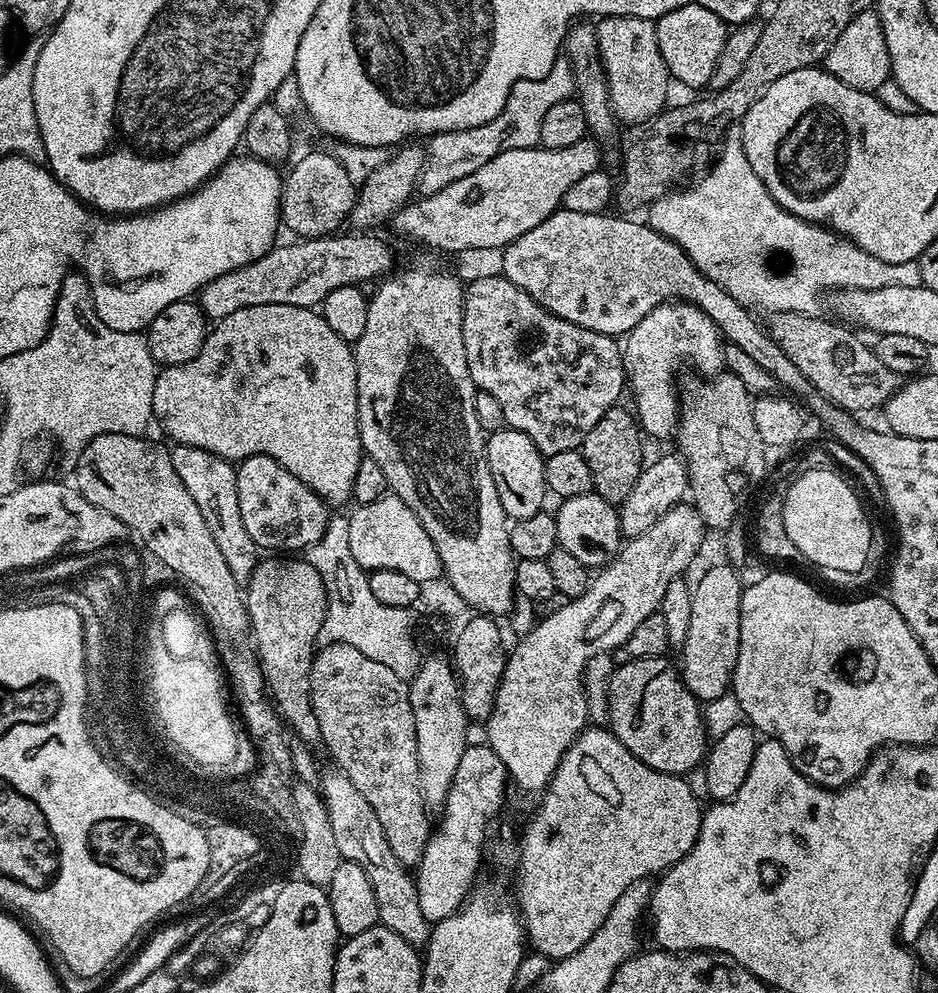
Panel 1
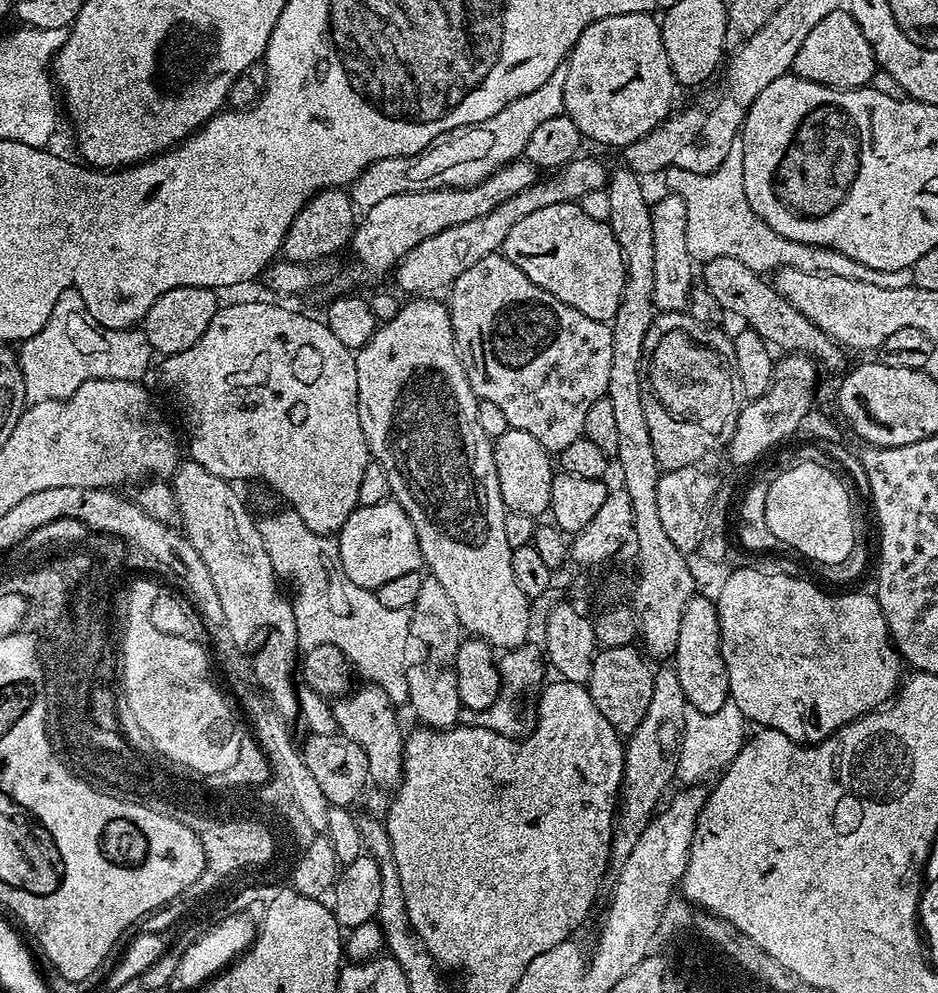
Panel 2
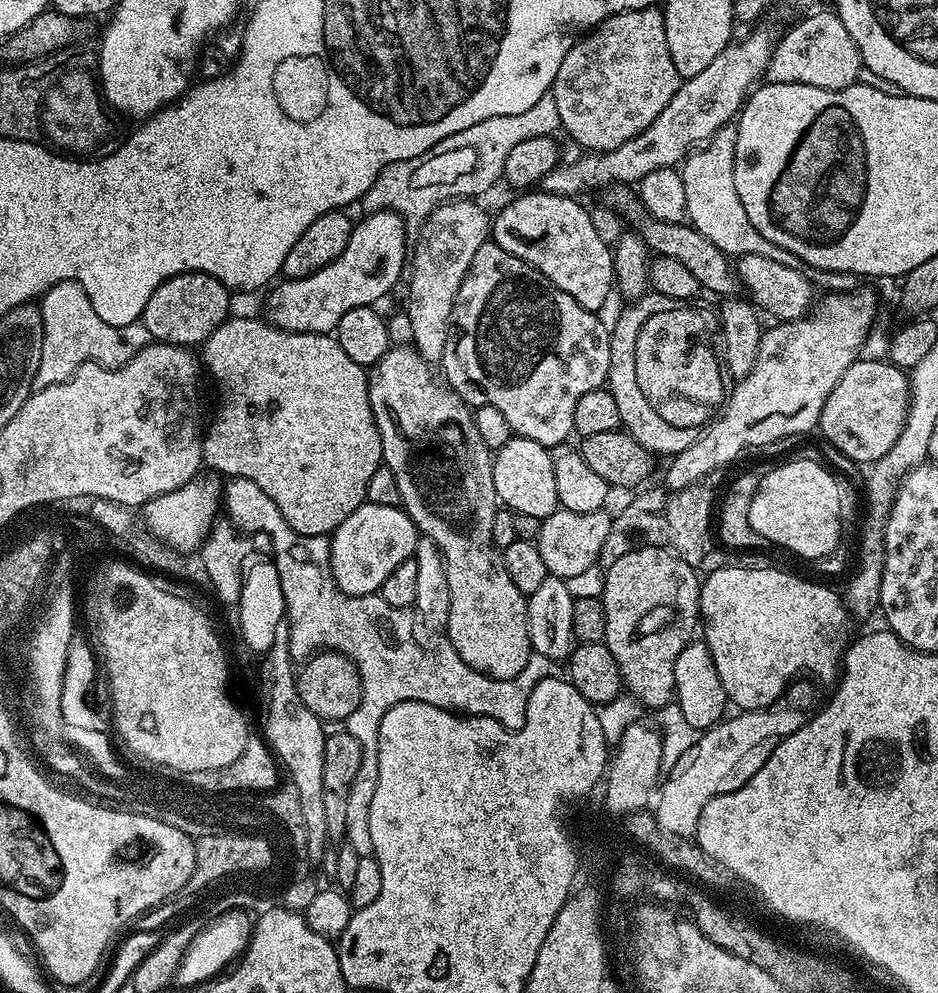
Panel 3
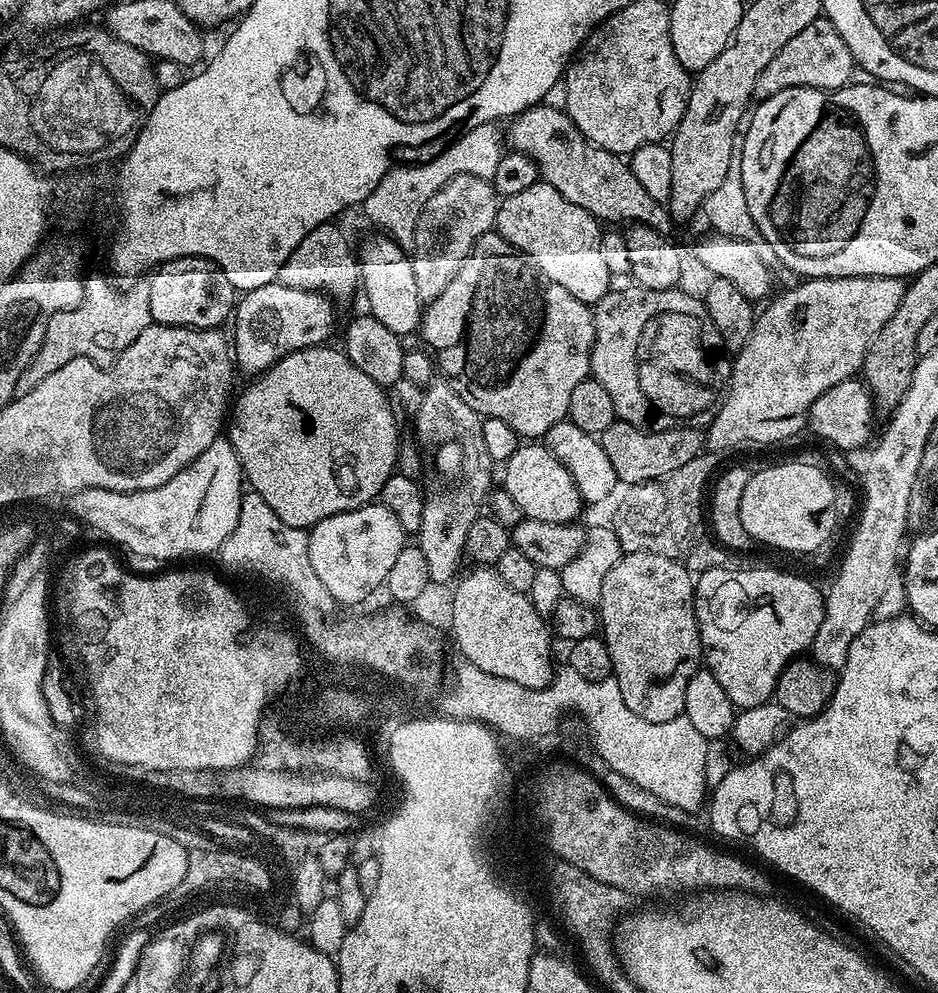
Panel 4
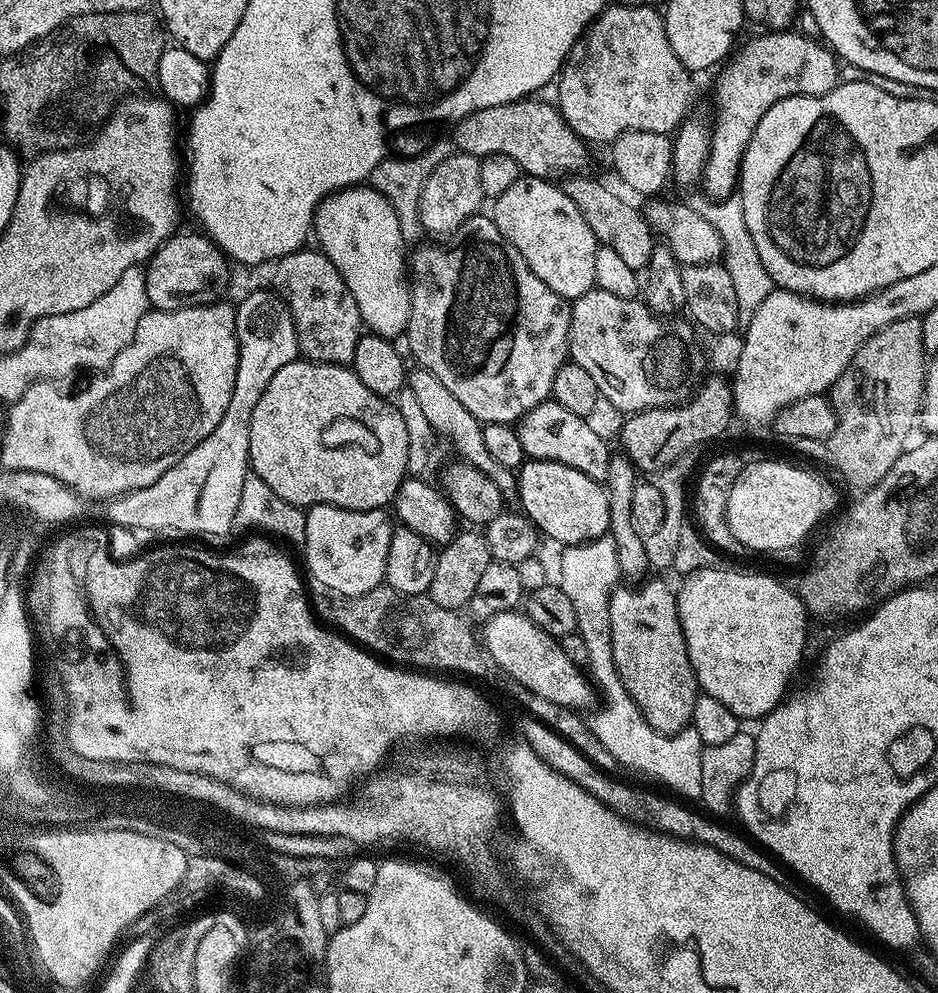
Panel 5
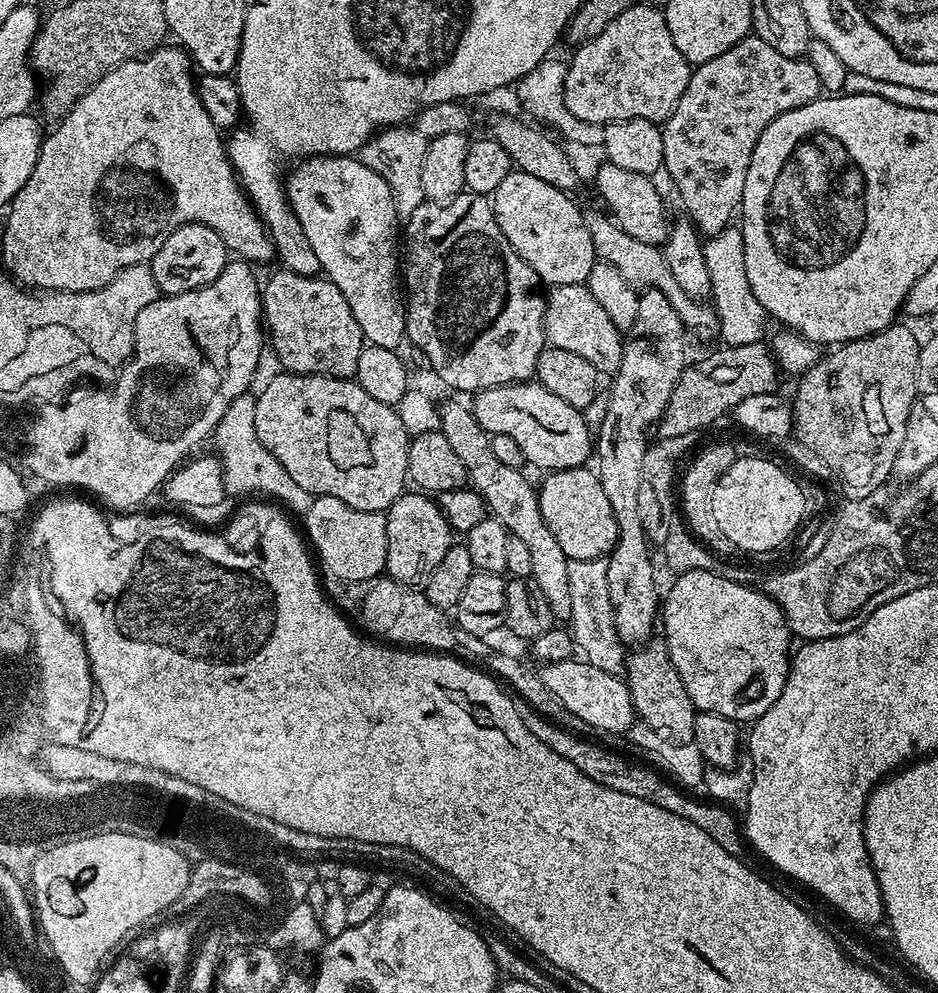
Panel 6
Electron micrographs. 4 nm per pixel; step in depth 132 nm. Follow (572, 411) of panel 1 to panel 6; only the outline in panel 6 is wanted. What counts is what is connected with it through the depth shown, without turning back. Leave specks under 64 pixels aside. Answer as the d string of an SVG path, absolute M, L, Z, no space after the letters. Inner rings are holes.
M465 190L453 200L422 203L406 218L402 228L402 288L406 293L407 339L416 343L446 387L475 394L482 388L522 384L535 377L538 358L546 347L546 296L540 293L538 273L506 242L488 196Z

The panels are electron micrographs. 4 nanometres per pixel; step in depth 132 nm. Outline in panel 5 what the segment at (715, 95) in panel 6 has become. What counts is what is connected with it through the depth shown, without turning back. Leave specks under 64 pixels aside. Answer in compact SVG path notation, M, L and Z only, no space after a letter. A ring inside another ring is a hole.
M768 30L765 36L756 37L741 50L738 56L733 55L721 69L722 74L716 82L716 121L711 121L712 145L708 160L704 163L702 189L704 196L714 200L724 200L737 191L740 183L740 168L744 164L744 155L750 138L762 122L762 114L770 110L780 100L791 96L821 96L834 90L842 76L838 57L827 44L819 39L811 40L797 30Z

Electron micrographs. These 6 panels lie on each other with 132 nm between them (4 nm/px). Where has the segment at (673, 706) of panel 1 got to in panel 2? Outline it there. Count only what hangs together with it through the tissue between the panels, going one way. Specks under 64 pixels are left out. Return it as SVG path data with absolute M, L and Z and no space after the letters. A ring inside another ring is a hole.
M632 646L600 648L592 660L586 685L590 698L594 698L594 706L602 710L602 718L606 718L606 722L610 722L610 726L614 726L621 734L630 734L638 722L642 722L646 706L650 706L650 694L654 690L653 665L648 665L649 661L634 649Z

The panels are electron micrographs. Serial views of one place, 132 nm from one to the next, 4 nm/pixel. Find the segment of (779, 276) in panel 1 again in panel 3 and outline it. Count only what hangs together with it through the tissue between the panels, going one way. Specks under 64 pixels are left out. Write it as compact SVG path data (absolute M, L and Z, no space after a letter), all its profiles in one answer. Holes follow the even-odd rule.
M735 123L727 124L718 134L714 134L712 143L707 148L693 152L687 160L683 161L679 169L682 182L686 186L686 210L688 211L686 220L693 228L698 230L698 234L706 234L718 250L722 250L729 258L739 258L746 254L762 254L762 258L774 258L774 262L782 262L782 266L790 266L794 270L804 273L804 277L811 282L817 289L832 290L837 286L852 286L857 283L857 276L852 272L835 272L834 270L822 270L821 268L809 268L801 262L790 250L782 250L782 246L774 246L758 230L754 230L754 222L750 222L750 217L746 215L746 206L742 206L742 198L738 190L734 190L734 150L736 149L736 125Z

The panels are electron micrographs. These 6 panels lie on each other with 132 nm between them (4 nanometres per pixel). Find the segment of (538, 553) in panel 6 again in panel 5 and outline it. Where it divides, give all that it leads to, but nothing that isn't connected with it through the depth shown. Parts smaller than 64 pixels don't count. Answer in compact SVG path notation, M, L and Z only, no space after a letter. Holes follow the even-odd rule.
M419 366L413 367L413 369L407 373L406 386L412 389L416 395L432 431L440 436L442 434L444 437L450 438L453 446L461 455L459 457L465 463L482 470L505 496L513 495L516 492L517 475L513 469L499 465L487 451L482 437L483 423L474 418L470 414L470 410L467 410L466 406L462 405L462 402L459 402L458 398L455 398L454 394L438 381L438 378L434 377L434 374Z

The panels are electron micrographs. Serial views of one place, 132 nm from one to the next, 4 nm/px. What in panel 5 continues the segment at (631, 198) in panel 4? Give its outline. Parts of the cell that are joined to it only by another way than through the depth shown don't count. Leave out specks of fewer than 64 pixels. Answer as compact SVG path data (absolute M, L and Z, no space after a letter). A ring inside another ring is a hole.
M525 98L506 102L502 106L486 106L486 110L478 110L460 121L451 129L450 139L459 151L479 156L481 158L490 154L506 154L518 162L521 173L529 176L543 176L545 178L567 178L573 174L580 174L585 171L588 164L589 145L580 139L574 130L564 121L564 115L560 113L555 103L547 104L540 98Z

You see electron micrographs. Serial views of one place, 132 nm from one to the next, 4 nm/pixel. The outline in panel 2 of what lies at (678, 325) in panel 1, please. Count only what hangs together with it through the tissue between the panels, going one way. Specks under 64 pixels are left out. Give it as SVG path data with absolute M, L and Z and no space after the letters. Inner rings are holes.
M667 194L660 201L651 205L652 229L654 230L654 294L652 302L660 312L682 312L688 307L688 298L692 295L692 264L694 257L690 254L686 242L686 202L678 195Z

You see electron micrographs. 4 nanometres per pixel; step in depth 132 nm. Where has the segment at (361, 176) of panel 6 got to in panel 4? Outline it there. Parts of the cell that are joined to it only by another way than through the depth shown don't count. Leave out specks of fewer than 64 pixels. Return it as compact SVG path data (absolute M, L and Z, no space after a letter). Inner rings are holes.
M381 232L372 235L376 236L370 237L358 250L362 294L364 292L366 296L369 313L393 330L396 336L404 338L419 329L422 315L422 301L415 285L411 257L391 236Z

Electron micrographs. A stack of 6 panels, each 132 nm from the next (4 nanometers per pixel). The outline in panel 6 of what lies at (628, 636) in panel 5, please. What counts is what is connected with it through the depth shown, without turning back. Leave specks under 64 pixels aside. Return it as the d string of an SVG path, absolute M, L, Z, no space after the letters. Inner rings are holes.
M649 638L633 652L626 660L626 683L637 717L667 744L693 743L697 710L690 702L690 694L686 694L686 686L682 686L682 678L678 678L678 670L674 670L674 662L670 662L666 642Z

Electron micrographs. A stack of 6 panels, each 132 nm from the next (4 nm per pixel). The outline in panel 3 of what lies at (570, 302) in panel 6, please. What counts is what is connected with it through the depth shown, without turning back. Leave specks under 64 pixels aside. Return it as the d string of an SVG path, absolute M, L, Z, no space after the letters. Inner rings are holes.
M645 294L640 299L629 303L628 309L617 318L616 325L614 323L611 325L610 370L606 387L609 392L614 394L614 402L618 402L618 414L623 431L627 432L629 436L633 436L647 452L653 453L657 457L671 458L689 448L700 437L700 434L676 430L676 428L668 426L666 422L662 422L658 412L654 410L654 404L648 402L648 398L644 398L644 392L640 392L636 388L636 376L634 376L636 336L644 324L644 318L648 314L652 314L656 308L664 308L664 306L678 306L678 300L659 294Z

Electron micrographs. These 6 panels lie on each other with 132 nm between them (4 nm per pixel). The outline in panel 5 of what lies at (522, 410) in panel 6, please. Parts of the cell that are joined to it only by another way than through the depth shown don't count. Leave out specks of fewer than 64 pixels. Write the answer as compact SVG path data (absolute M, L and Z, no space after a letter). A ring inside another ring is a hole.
M551 398L543 400L515 425L518 438L522 438L525 457L533 460L556 460L574 470L582 470L590 478L604 482L608 479L610 451L608 444L588 425L589 421L578 414L570 414L566 406Z

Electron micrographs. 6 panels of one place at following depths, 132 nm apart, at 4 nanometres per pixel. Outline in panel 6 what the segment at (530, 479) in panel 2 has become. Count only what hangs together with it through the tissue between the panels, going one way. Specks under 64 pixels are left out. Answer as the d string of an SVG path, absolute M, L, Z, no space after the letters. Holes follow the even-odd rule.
M591 467L562 468L547 473L538 493L542 518L569 560L599 560L607 557L618 538L618 522L610 501L602 491L602 482Z

